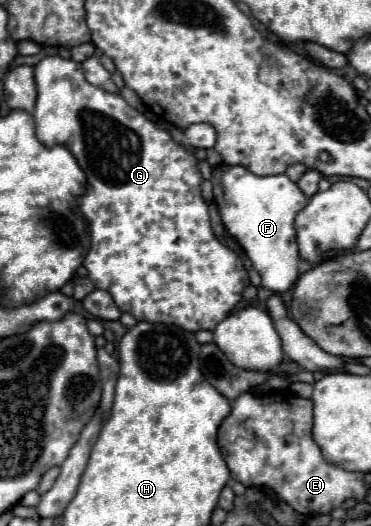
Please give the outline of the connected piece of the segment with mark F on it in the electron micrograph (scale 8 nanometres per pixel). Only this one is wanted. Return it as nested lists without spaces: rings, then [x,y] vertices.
[[[217,165],[213,169],[213,191],[227,231],[245,249],[253,269],[261,275],[261,285],[273,293],[285,293],[299,275],[299,251],[293,221],[307,205],[307,197],[287,175],[259,177],[241,165]]]

